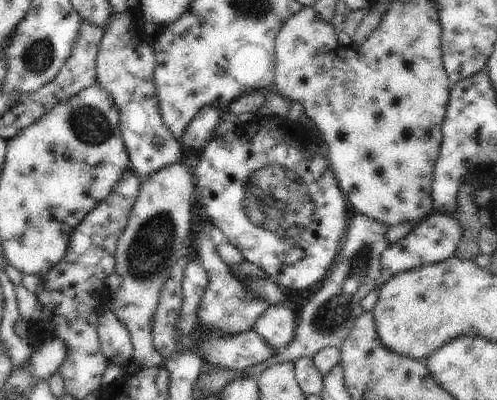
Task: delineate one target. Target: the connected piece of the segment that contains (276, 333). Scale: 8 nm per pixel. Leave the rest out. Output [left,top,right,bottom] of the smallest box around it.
[253,302,298,352]

